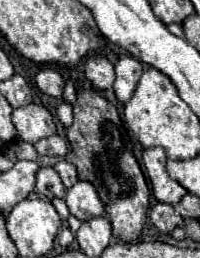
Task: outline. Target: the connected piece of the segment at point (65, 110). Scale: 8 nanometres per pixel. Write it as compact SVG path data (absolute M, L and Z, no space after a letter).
M63 101L63 103L57 107L57 117L59 117L59 121L61 121L65 127L69 127L69 125L73 123L73 107Z

